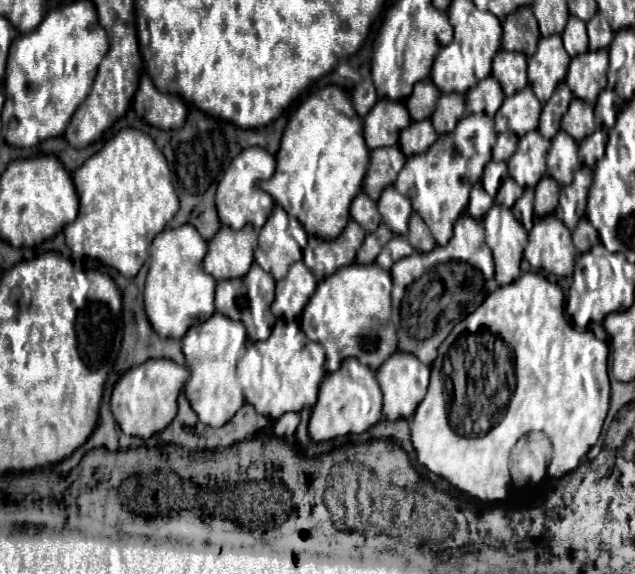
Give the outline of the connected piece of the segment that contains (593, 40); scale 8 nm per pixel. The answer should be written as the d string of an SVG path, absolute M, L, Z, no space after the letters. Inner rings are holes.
M598 12L586 26L588 26L588 36L590 36L590 50L600 50L600 48L610 46L614 32L604 14Z

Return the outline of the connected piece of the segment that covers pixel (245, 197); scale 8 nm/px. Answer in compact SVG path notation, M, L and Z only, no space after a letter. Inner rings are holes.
M258 146L242 150L232 160L232 164L228 166L220 184L217 184L216 190L216 208L220 222L224 226L232 226L232 230L240 230L246 224L254 224L254 228L264 226L264 222L266 222L266 218L274 206L274 200L268 192L264 192L258 186L258 182L268 180L274 174L274 168L276 168L274 156L270 152L266 152L264 148L258 148Z

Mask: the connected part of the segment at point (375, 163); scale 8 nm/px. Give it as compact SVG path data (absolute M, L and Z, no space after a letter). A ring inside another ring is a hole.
M386 148L372 150L372 152L370 152L370 166L368 166L368 172L366 172L362 190L364 190L372 200L378 200L380 194L382 194L382 190L384 190L386 186L394 184L394 180L396 180L396 172L394 172L392 166L390 166Z

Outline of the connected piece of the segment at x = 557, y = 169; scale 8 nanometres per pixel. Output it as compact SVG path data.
M564 130L552 138L552 146L548 150L548 174L560 182L570 184L574 168L578 166L578 144Z

